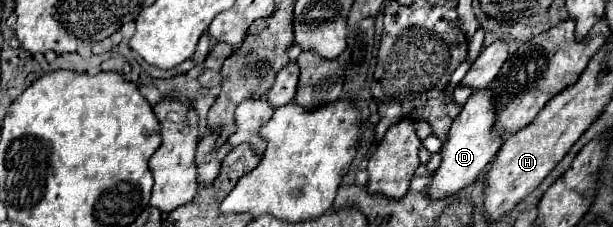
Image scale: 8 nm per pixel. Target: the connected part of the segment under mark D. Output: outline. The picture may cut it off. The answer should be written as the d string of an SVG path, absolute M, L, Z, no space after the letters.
M488 88L474 90L468 102L462 106L462 112L452 122L448 140L440 150L442 164L432 174L432 180L428 184L428 194L432 198L452 198L464 186L472 184L480 176L480 172L486 170L486 166L492 162L500 146L504 144L504 136L492 136L494 122L496 122L496 104L492 104L492 92L488 92Z

